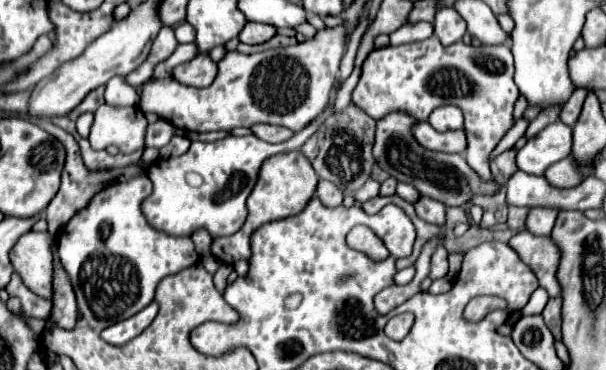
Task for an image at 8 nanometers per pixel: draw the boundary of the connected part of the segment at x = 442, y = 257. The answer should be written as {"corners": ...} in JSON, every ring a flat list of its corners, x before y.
{"corners":[[438,245,436,253,432,255,432,269,430,269,430,279,442,279,448,273,448,251]]}

